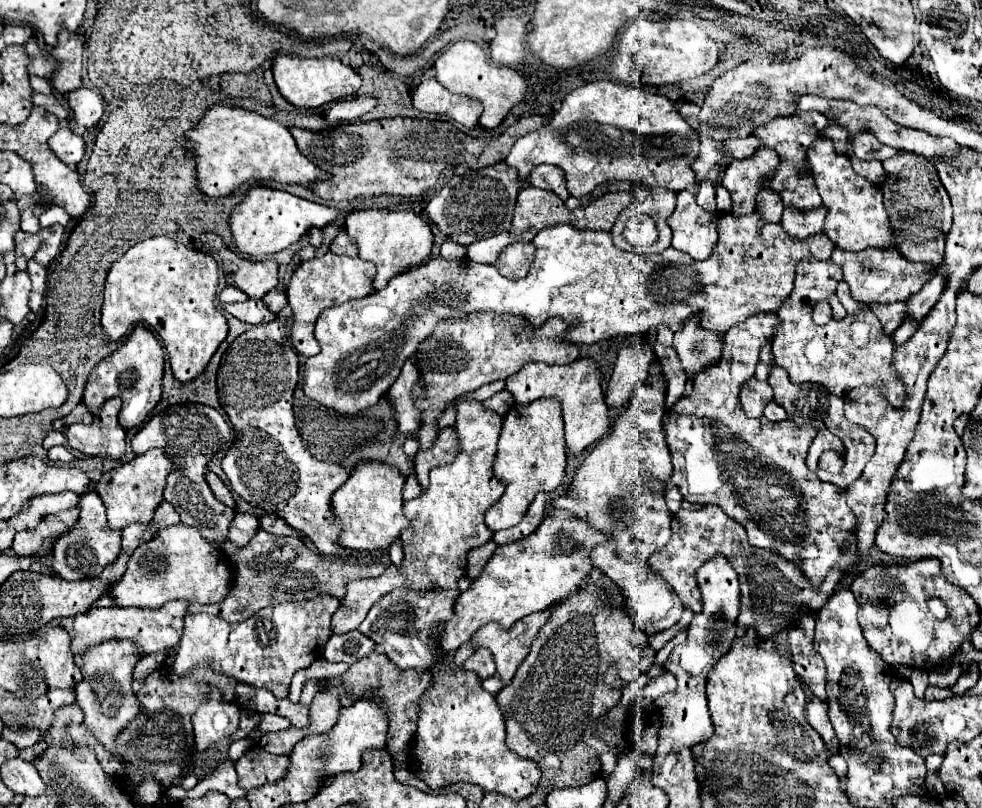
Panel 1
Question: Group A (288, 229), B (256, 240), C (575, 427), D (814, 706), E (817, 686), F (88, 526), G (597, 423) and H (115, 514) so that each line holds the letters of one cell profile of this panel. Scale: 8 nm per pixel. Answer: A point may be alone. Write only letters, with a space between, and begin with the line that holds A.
A B
C G
D
E
F
H

